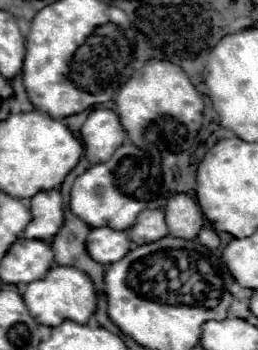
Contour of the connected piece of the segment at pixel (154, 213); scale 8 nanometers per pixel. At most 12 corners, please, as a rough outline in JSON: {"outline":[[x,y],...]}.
{"outline":[[147,209],[127,233],[137,245],[165,237],[163,209]]}

